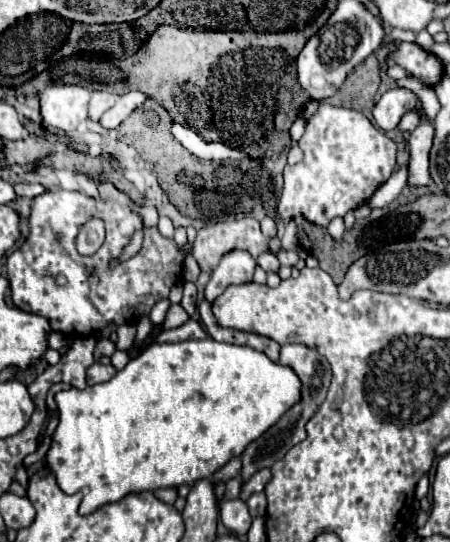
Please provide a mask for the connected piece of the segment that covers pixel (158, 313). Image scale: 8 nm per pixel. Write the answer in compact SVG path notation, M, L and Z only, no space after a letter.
M162 299L154 305L150 311L150 320L154 325L161 325L164 322L166 311L171 305L168 299Z

